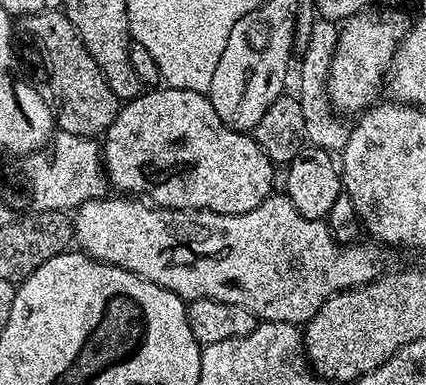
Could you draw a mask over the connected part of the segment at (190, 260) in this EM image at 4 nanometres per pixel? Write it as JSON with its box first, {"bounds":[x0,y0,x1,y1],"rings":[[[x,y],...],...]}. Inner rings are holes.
{"bounds":[73,194,381,325],"rings":[[[123,194],[112,195],[112,200],[100,198],[97,200],[87,200],[81,207],[74,209],[73,223],[75,226],[74,243],[78,251],[90,256],[92,260],[99,260],[102,264],[112,264],[118,268],[129,270],[165,290],[175,292],[184,302],[209,298],[210,300],[220,300],[226,304],[236,304],[245,306],[250,312],[254,312],[262,317],[263,320],[273,322],[285,322],[286,324],[306,325],[307,321],[313,319],[317,310],[330,296],[343,292],[346,288],[359,288],[362,284],[367,284],[380,275],[381,267],[375,261],[375,256],[363,244],[351,244],[348,248],[342,248],[335,241],[335,236],[326,228],[323,220],[310,220],[305,218],[293,206],[293,202],[285,194],[272,194],[264,200],[260,208],[254,208],[252,212],[246,212],[240,216],[233,214],[221,214],[220,212],[207,212],[204,208],[161,208],[152,206],[143,198],[128,198]]]}

